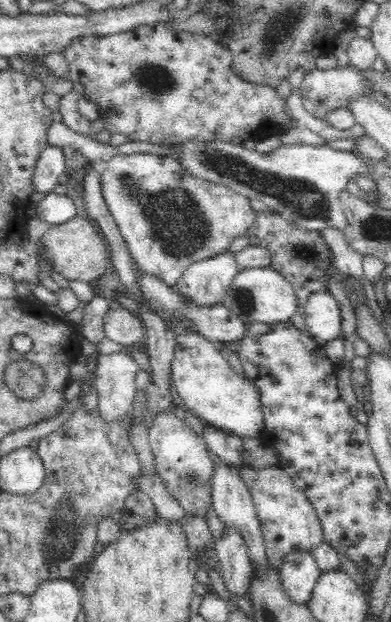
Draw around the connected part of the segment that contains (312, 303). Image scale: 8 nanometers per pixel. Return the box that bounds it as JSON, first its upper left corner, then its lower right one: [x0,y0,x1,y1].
[302,291,340,344]

